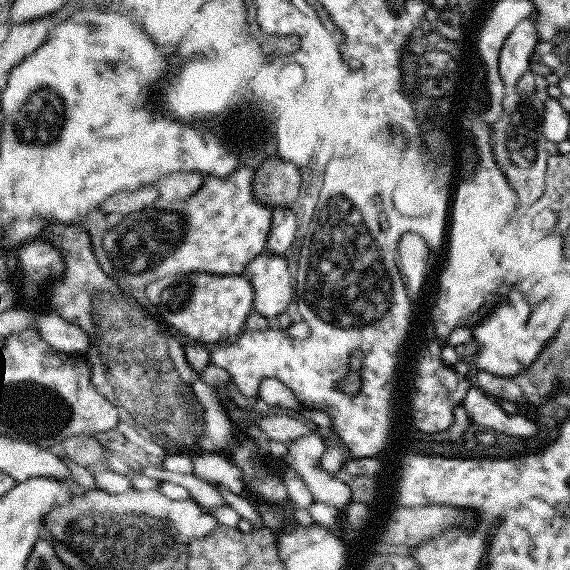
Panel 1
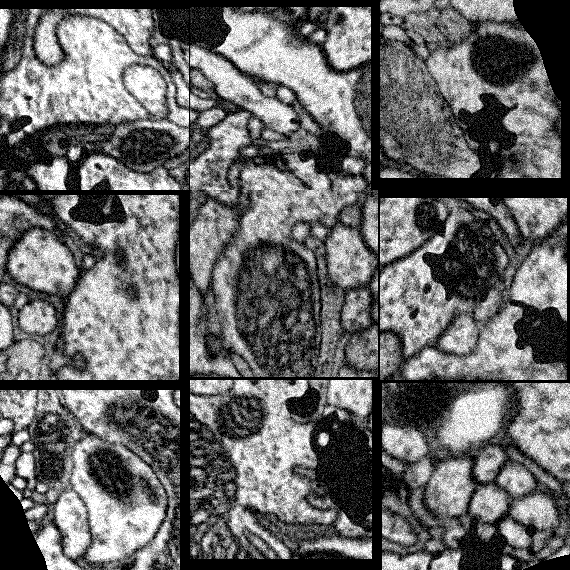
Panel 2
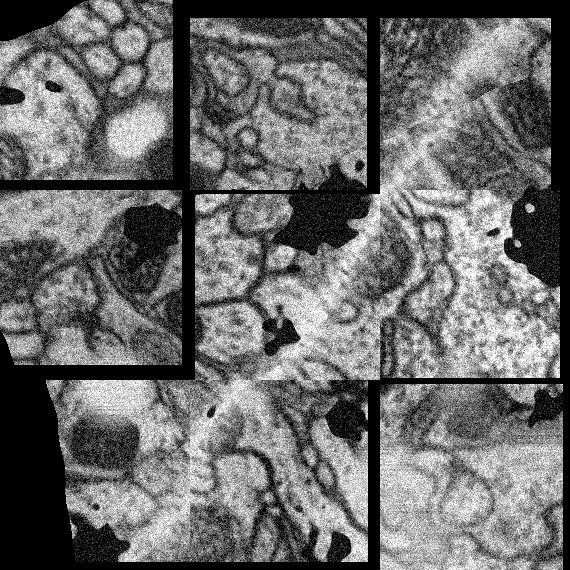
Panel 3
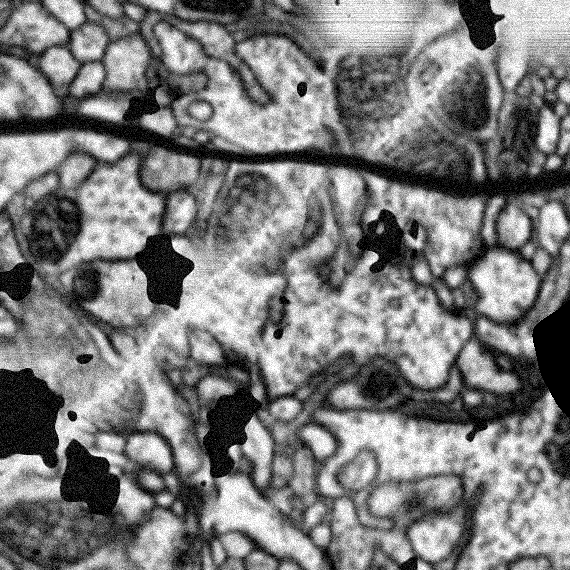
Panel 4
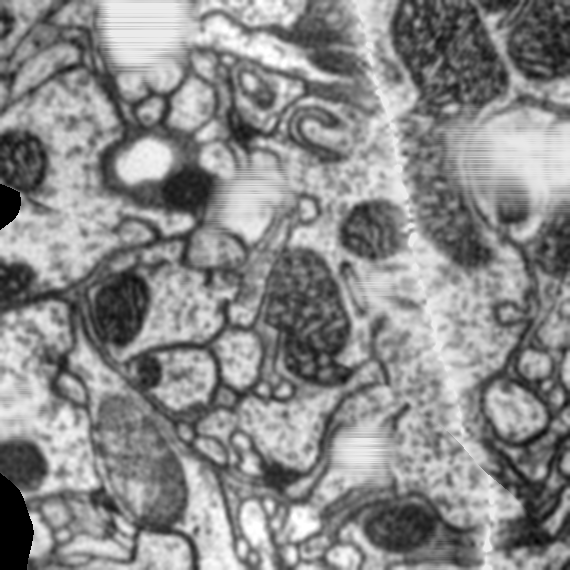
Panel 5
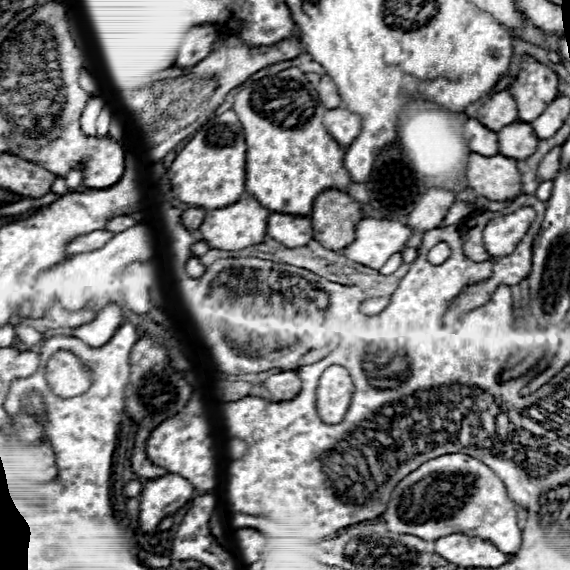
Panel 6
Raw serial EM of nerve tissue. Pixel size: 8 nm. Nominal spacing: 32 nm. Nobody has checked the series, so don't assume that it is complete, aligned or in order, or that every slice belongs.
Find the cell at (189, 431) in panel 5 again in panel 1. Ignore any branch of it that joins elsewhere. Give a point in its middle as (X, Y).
(200, 359)

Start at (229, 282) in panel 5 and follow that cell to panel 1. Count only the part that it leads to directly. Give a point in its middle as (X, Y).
(284, 226)

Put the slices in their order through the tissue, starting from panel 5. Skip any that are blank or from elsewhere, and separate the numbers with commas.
5, 2, 3, 6, 4, 1

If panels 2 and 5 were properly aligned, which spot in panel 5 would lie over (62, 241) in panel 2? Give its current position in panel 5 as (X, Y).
(488, 424)

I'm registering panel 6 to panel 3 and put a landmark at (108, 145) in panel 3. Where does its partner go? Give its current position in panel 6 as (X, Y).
(419, 114)

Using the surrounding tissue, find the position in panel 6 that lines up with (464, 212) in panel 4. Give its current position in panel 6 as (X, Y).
(260, 496)

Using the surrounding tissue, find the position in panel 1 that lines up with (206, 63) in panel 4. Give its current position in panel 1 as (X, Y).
(300, 23)

